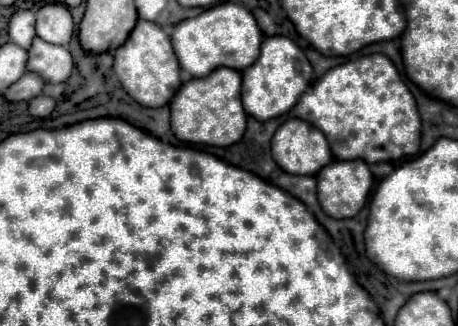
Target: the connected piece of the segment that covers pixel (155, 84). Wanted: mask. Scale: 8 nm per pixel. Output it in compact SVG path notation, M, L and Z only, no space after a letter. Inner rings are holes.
M138 20L136 28L130 32L124 46L114 54L114 74L120 80L122 88L142 106L160 108L176 94L180 88L180 66L172 50L170 36L154 22Z

